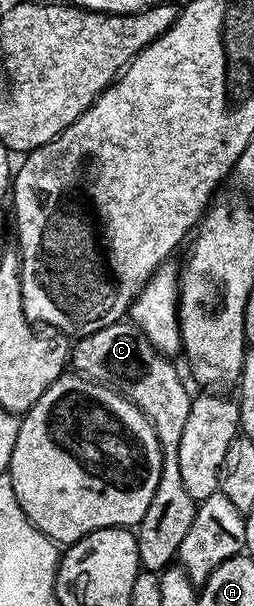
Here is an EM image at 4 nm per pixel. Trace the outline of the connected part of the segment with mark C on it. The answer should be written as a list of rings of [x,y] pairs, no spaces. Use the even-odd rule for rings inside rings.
[[[123,319],[115,325],[104,327],[87,337],[79,337],[72,345],[72,369],[84,377],[97,379],[103,385],[109,385],[117,393],[123,393],[152,423],[156,431],[156,439],[162,448],[162,474],[160,483],[156,483],[156,495],[152,495],[152,503],[148,503],[148,511],[144,511],[144,519],[136,527],[138,539],[138,563],[147,573],[161,574],[162,570],[171,568],[178,556],[180,543],[184,543],[184,535],[188,535],[188,527],[192,527],[192,519],[196,515],[198,505],[188,495],[184,487],[184,479],[180,475],[180,438],[184,435],[184,423],[188,423],[188,411],[192,400],[192,393],[186,390],[178,369],[173,365],[167,354],[158,352],[150,341],[129,320]]]

